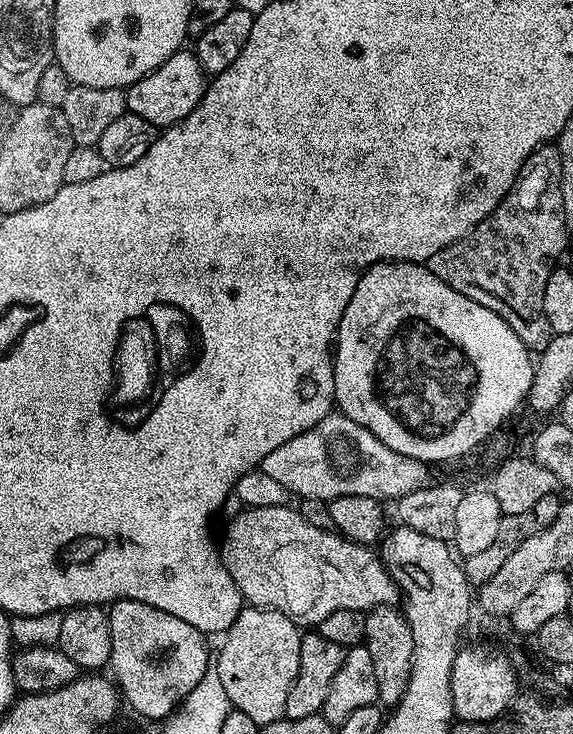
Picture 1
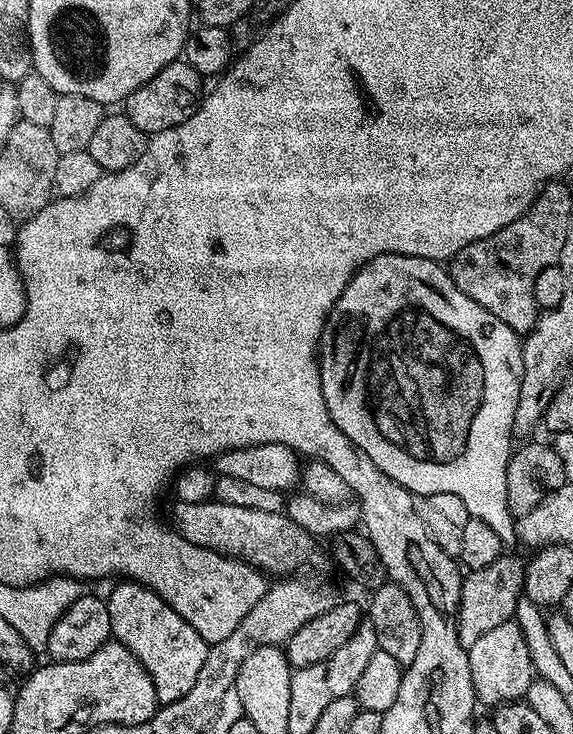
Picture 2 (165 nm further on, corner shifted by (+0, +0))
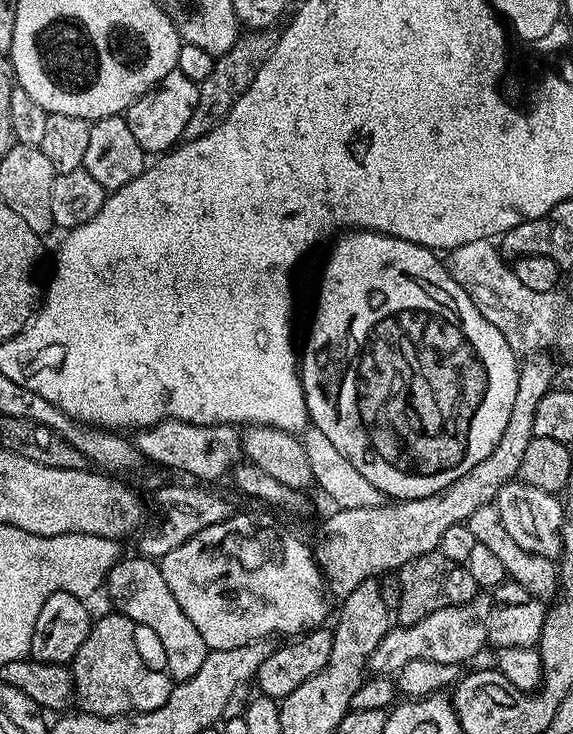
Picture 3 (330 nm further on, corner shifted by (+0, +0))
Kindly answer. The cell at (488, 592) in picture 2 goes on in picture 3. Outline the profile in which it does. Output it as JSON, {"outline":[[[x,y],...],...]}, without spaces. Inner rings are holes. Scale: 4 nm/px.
{"outline":[[[477,595],[475,600],[467,602],[457,602],[446,606],[442,610],[434,610],[426,618],[422,618],[413,624],[403,626],[389,627],[386,638],[382,638],[382,642],[378,642],[378,650],[374,650],[374,654],[370,654],[368,659],[368,668],[376,674],[399,674],[402,666],[406,666],[406,662],[414,662],[415,660],[429,660],[430,662],[446,662],[447,664],[467,665],[467,660],[472,660],[479,654],[488,644],[488,610],[490,600],[487,595]]]}

